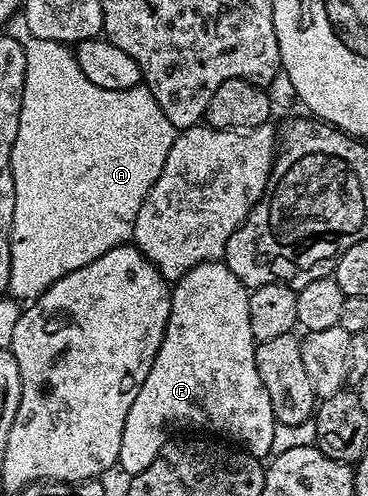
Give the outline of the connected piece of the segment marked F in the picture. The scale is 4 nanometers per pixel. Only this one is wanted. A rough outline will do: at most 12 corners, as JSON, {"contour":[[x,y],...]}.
{"contour":[[224,261],[171,287],[117,467],[178,433],[256,459],[277,418],[255,369],[250,288]]}

